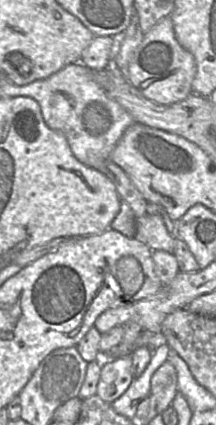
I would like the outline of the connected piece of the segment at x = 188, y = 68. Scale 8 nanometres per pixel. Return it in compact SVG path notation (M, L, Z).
M170 17L162 19L136 48L126 70L125 76L145 98L159 105L178 103L192 94L192 82L197 67L193 55L177 41Z

